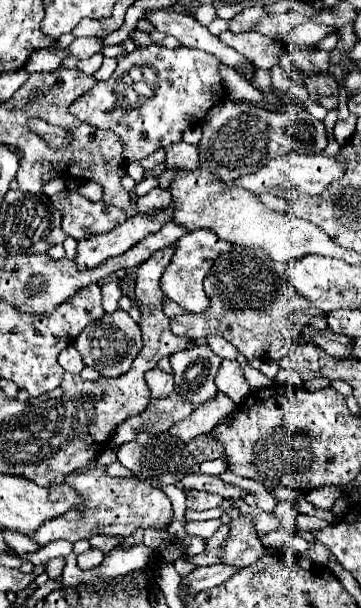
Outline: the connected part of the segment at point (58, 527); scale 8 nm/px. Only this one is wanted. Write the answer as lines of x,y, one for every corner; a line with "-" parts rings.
93,468
85,472
75,472
65,480
65,484
73,486
85,500
87,510
85,512
67,512
65,516
57,520
49,520
49,524
41,526
35,532
35,540
45,546
57,538
65,540
89,540
91,536
105,534
105,536
117,536
123,544
127,536
131,536
137,528
147,530
165,530
173,520
173,506
171,500
157,488
153,488
149,482
139,478
111,478
105,470

